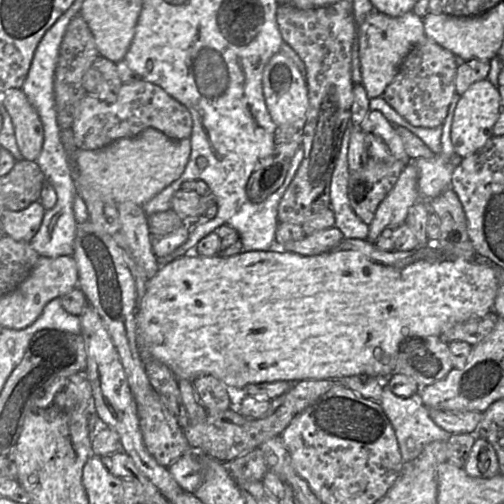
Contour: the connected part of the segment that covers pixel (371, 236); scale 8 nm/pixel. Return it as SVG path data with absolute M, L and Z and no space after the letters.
M410 160L410 163L406 165L404 170L401 172L400 177L392 190L377 208L375 217L369 225L368 242L374 244L384 230L396 229L405 224L409 209L419 201L425 202L418 189L417 167L415 166L414 161Z

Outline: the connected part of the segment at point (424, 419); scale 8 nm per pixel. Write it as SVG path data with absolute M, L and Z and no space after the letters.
M384 384L379 401L395 430L405 464L417 458L427 444L446 440L448 433L432 420L418 395L397 396Z

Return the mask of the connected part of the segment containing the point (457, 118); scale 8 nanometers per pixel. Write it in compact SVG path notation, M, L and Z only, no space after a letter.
M487 79L473 83L461 96L456 106L451 126L451 142L455 154L465 158L481 148L493 136L493 127L497 121L501 107L498 89Z

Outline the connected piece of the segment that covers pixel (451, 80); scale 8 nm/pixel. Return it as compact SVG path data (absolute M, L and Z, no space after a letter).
M423 38L405 57L395 78L381 97L402 118L415 127L442 126L456 93L457 68L457 57L452 52L429 38Z

